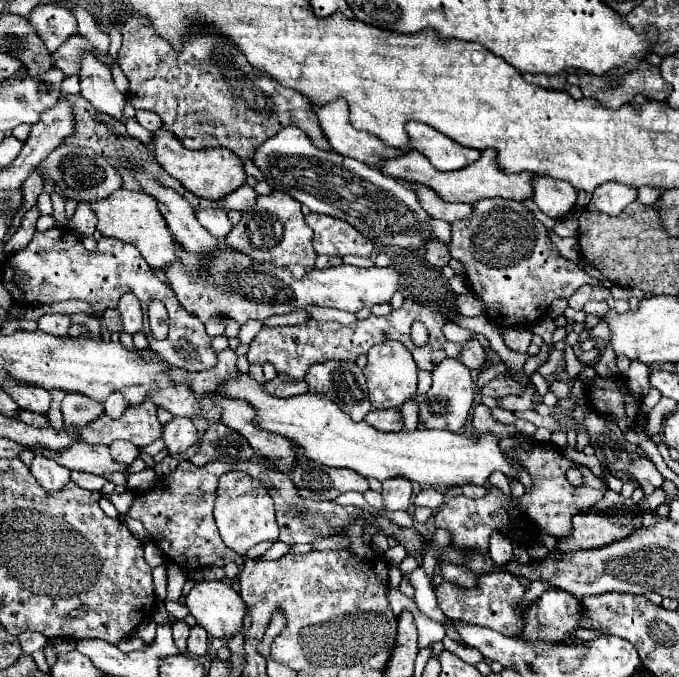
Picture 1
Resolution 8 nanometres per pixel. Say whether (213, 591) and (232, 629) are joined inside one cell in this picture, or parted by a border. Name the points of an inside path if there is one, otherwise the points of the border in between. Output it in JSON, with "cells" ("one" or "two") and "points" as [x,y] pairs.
{"cells":"one","points":[[222,610]]}

